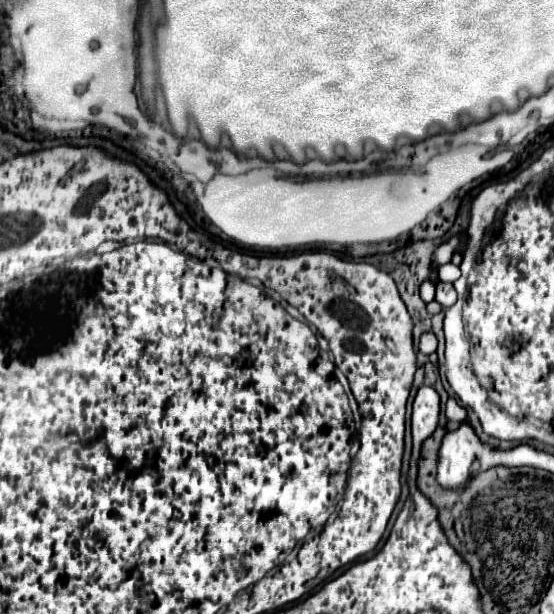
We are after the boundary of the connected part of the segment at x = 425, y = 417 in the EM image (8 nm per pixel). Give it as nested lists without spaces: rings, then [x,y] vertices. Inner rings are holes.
[[[420,386],[418,394],[416,394],[416,400],[414,400],[414,412],[412,412],[414,446],[412,446],[410,466],[416,466],[416,462],[420,458],[420,448],[422,448],[424,438],[428,438],[438,424],[438,414],[440,414],[438,392],[430,386]]]

